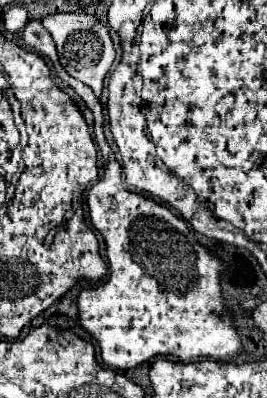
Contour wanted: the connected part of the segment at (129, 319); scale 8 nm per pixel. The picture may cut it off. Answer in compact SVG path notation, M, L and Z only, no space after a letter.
M39 19L23 27L25 45L37 55L49 59L55 73L75 89L75 93L93 111L95 141L103 155L103 177L89 189L89 217L103 235L109 259L109 281L82 289L79 295L79 323L101 347L105 365L113 369L131 369L153 357L179 357L175 361L199 359L230 360L241 351L241 341L225 311L219 273L225 265L195 241L191 229L181 217L175 217L165 205L151 197L125 189L121 165L111 153L103 135L103 107L93 91L71 77L59 63L53 39Z

